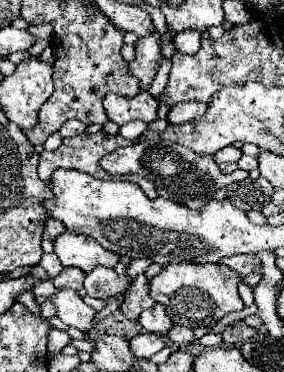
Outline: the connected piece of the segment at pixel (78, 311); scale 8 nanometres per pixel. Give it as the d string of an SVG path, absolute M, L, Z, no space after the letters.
M57 289L49 301L55 305L55 315L69 327L77 327L79 331L95 331L95 309L91 309L73 289Z

